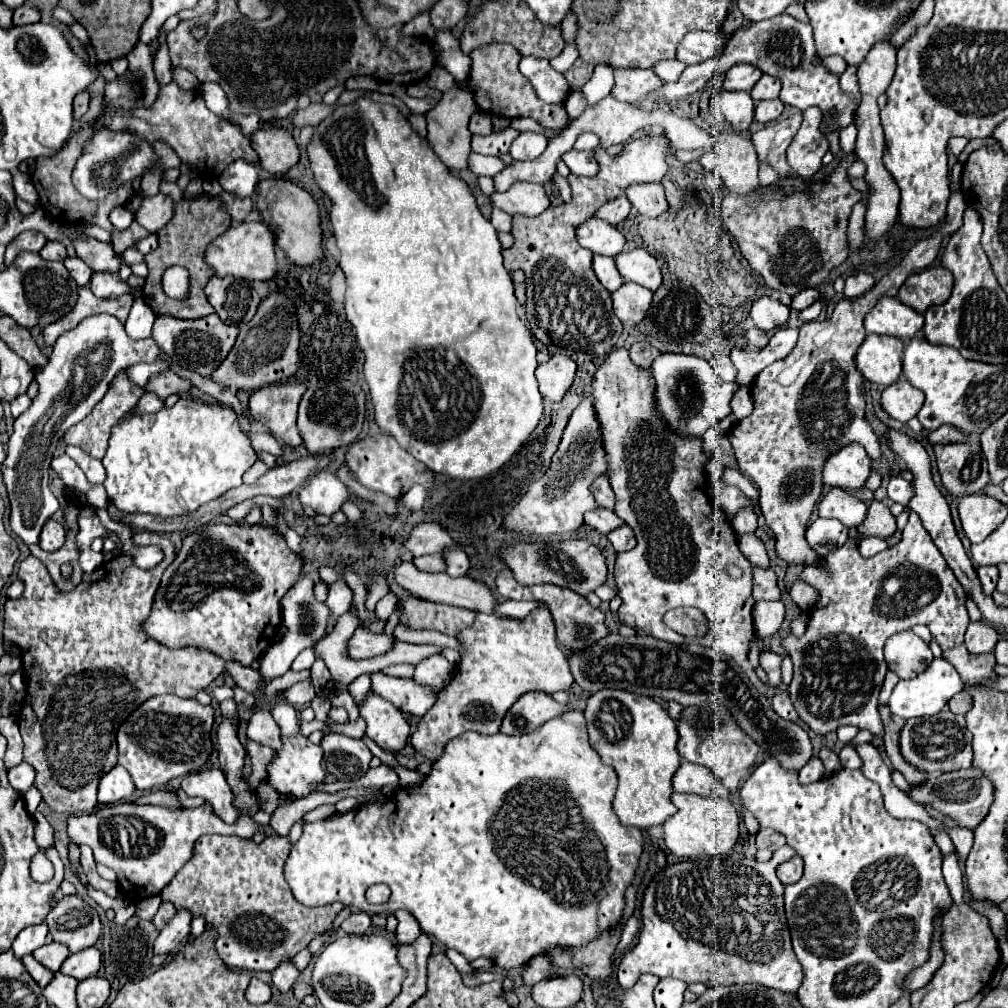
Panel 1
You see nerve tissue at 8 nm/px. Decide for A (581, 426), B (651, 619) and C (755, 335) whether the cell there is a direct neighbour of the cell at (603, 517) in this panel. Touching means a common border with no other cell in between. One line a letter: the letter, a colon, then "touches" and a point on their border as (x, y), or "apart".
A: touches (585, 513)
B: touches (618, 516)
C: apart

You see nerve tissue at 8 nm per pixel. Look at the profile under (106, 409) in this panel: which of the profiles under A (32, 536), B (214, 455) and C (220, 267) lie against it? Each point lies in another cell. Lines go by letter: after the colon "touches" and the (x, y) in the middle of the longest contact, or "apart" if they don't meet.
A: touches (87, 415)
B: touches (108, 440)
C: apart

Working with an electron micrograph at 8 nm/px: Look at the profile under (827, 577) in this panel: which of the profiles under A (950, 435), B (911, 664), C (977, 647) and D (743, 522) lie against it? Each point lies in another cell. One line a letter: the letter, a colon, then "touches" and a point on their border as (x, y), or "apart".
A: apart
B: touches (885, 643)
C: touches (965, 633)
D: apart

